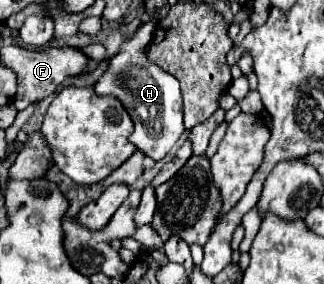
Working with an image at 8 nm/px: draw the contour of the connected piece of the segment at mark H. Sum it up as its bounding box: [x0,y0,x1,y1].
[94,22,184,160]

